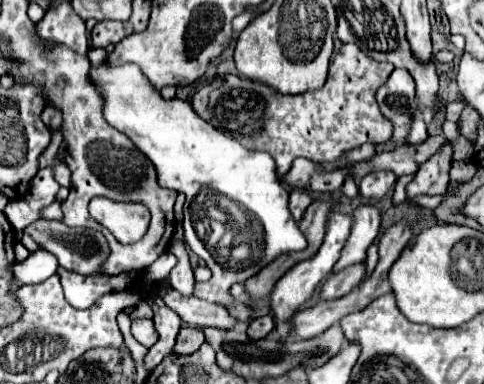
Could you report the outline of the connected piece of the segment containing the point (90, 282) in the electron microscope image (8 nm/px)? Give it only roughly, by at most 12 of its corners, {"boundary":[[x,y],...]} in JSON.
{"boundary":[[58,269],[66,301],[92,307],[114,293],[110,277]]}

